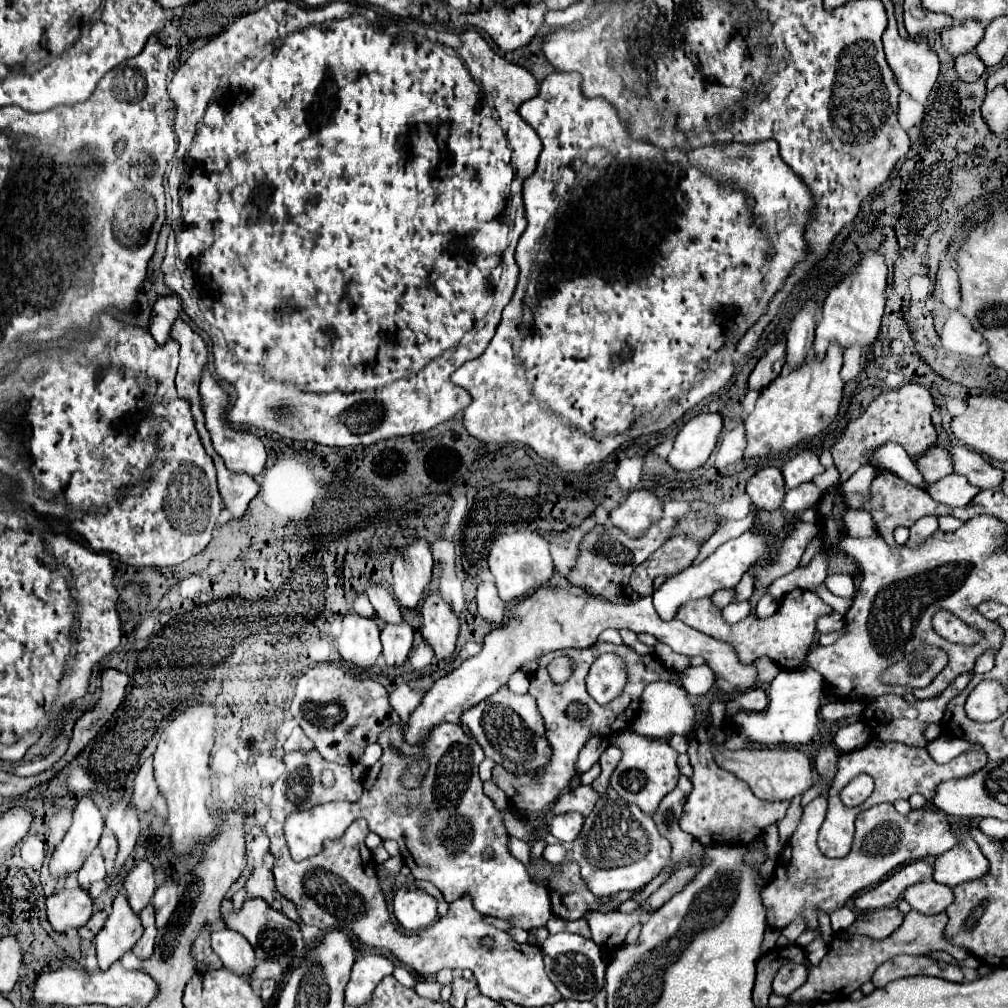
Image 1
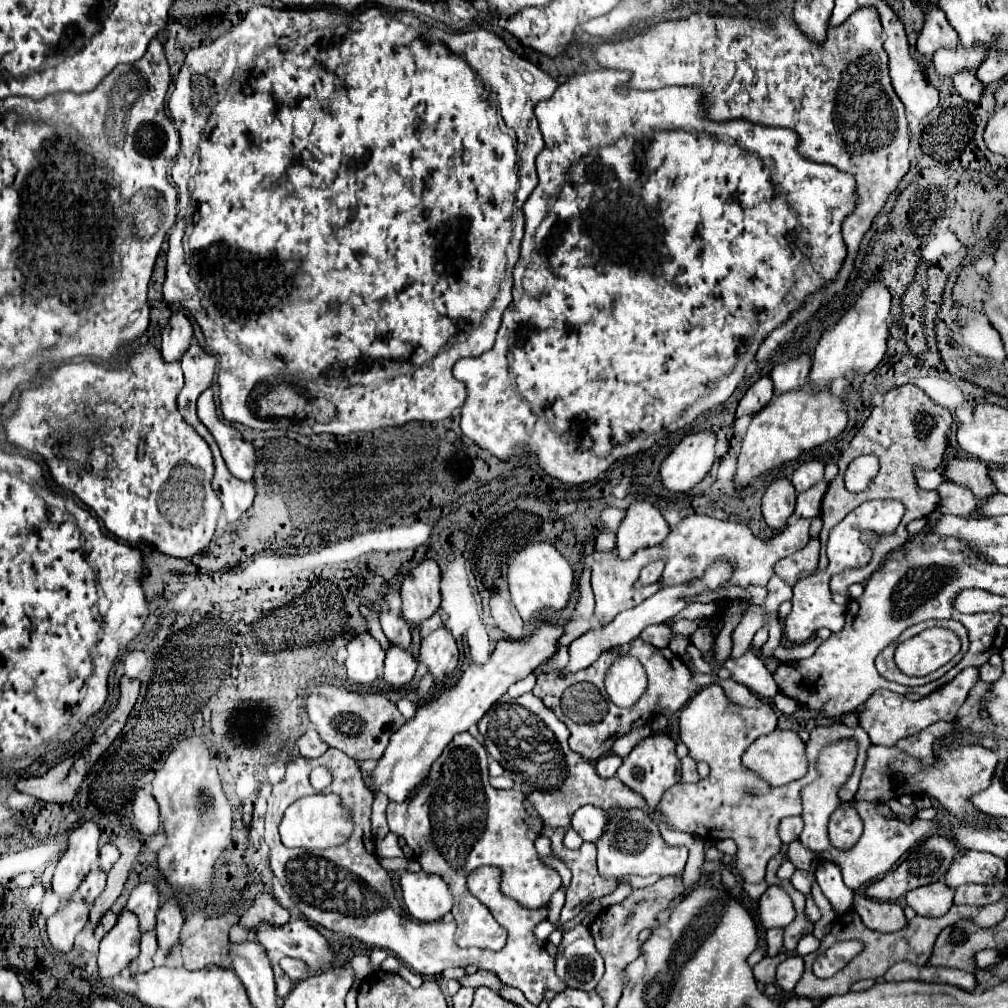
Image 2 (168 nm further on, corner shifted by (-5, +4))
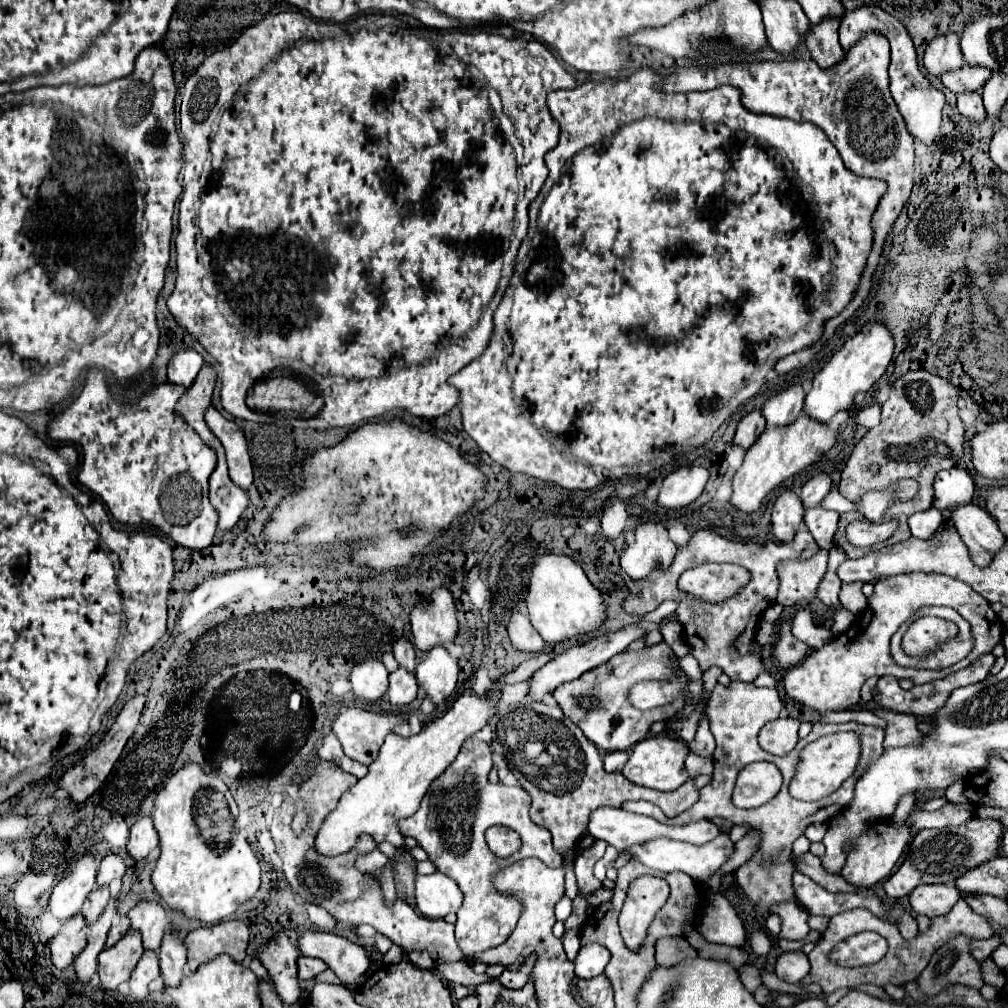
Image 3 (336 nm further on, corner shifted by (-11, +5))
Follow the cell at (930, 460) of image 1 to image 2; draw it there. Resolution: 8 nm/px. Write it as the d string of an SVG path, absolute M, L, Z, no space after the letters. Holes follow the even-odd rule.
M949 459L945 463L945 477L967 485L981 501L997 491L987 477L987 465L977 459Z

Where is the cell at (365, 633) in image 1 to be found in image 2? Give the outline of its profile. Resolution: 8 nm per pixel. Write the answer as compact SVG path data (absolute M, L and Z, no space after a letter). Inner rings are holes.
M367 631L357 633L347 639L347 677L357 685L369 685L381 677L385 651L375 637Z

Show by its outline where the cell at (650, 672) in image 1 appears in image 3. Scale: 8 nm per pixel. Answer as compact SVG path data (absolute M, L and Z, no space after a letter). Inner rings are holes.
M667 642L655 644L651 648L643 648L639 652L629 652L629 654L617 654L613 656L609 662L597 666L595 670L585 672L583 676L579 676L573 682L565 682L561 684L555 692L553 698L559 702L563 714L577 724L583 734L597 744L599 748L607 750L607 752L615 752L615 750L627 750L631 746L635 746L637 742L641 742L647 734L653 722L657 720L669 720L673 718L677 712L683 710L685 706L685 698L681 698L679 702L675 700L673 704L649 710L649 712L641 712L637 710L627 694L629 688L635 682L643 682L643 680L659 680L659 678L667 678L667 674L673 674L675 670L675 662L677 656L673 654L673 650L667 646Z

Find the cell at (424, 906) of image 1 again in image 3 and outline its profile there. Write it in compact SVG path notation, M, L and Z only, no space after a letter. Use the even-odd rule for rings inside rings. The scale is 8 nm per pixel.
M435 872L431 876L417 876L415 880L415 898L417 898L417 908L423 916L427 918L443 918L449 912L457 912L461 902L463 902L463 892L461 888L455 884L455 880L451 880L449 876Z

